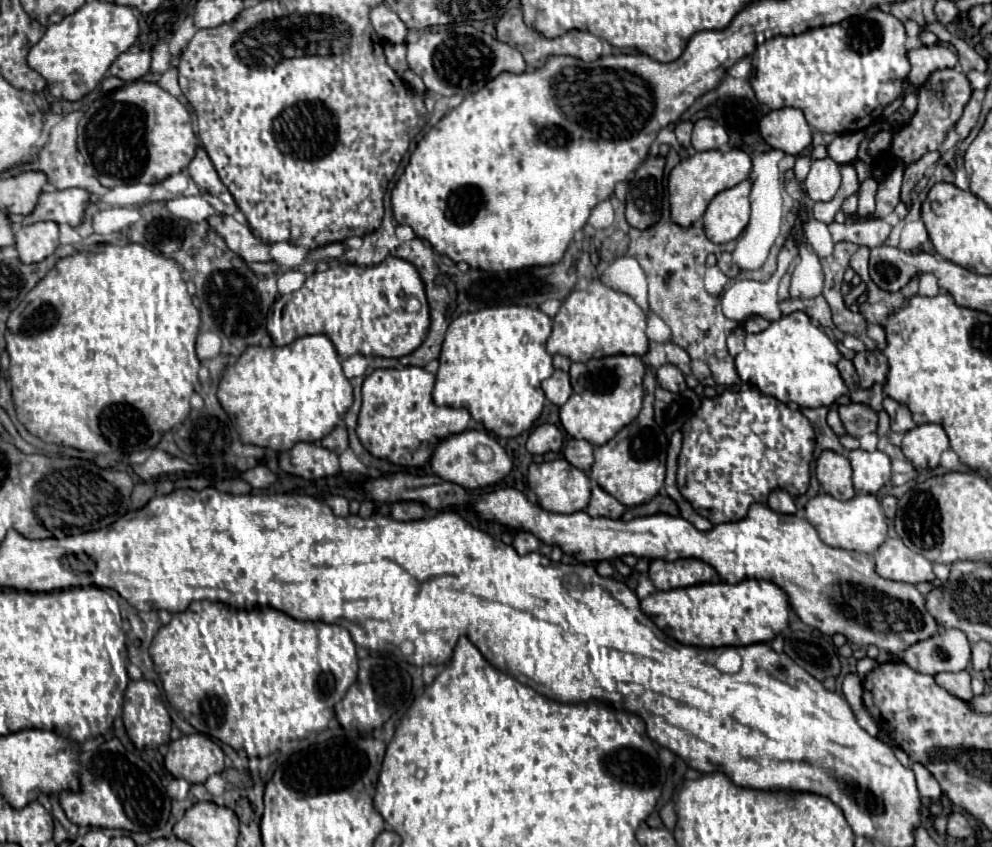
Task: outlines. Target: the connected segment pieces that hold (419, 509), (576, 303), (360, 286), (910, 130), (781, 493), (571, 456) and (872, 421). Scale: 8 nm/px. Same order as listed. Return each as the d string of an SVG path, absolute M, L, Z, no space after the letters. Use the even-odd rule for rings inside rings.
M395 502L391 506L391 516L395 520L421 520L423 514L425 510L419 502Z
M595 278L585 290L571 292L555 314L553 334L547 340L547 352L567 356L573 362L585 362L589 358L603 358L611 354L643 356L649 344L645 328L647 316L635 300L623 292L603 286L601 280Z
M397 256L377 266L338 264L309 276L301 290L279 296L267 319L267 331L275 346L291 344L309 334L325 334L335 344L341 360L363 354L401 358L421 346L429 328L429 302L417 268ZM409 298L421 302L419 312L409 312Z
M953 68L949 70L935 70L927 82L921 86L919 92L919 108L909 124L893 132L893 142L889 148L889 154L895 156L895 160L903 160L905 164L911 164L919 160L925 152L939 150L939 146L945 140L945 134L955 126L955 122L961 118L965 104L971 98L971 86L963 72L957 72Z
M773 490L773 494L769 494L767 506L773 508L775 512L783 512L783 514L795 514L795 510L797 510L795 502L787 490Z
M569 438L563 448L563 456L567 462L571 462L573 466L577 466L583 472L589 472L593 466L593 446L585 440Z
M865 404L839 406L839 418L851 436L863 436L877 430L877 414Z

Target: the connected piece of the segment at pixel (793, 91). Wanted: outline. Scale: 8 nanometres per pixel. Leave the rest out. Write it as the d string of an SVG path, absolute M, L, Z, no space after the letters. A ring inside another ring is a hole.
M871 8L863 16L847 18L841 24L819 26L797 36L775 36L765 40L753 52L753 70L749 80L757 100L771 110L783 106L799 108L803 110L807 122L819 132L861 132L871 122L879 120L883 108L889 106L903 90L903 80L911 70L905 40L907 36L901 20L893 14L881 12L879 8Z

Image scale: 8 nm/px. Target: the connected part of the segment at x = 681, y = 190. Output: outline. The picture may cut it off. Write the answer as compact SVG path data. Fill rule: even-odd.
M743 150L697 152L695 156L679 162L671 170L669 182L667 182L669 204L671 204L671 220L675 224L679 224L679 226L691 226L691 224L695 224L703 216L707 204L711 202L711 198L715 194L719 194L721 190L733 188L739 182L747 180L749 172L751 172L751 158Z

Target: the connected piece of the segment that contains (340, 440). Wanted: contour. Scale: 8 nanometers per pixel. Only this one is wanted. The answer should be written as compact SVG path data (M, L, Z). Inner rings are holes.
M343 424L335 426L335 428L331 430L331 434L327 434L327 436L321 440L321 444L323 444L327 450L333 450L335 454L345 452L345 450L347 450L347 446L349 446L345 426L343 426Z

